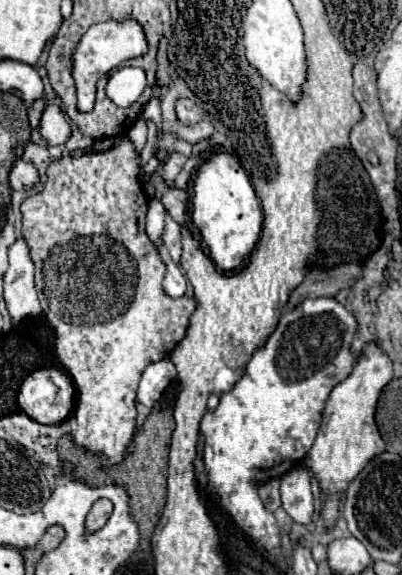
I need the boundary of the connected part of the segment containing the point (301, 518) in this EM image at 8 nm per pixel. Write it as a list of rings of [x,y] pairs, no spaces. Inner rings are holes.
[[[294,468],[282,478],[282,507],[299,524],[310,524],[315,512],[314,498],[310,490],[310,478],[306,468]]]

